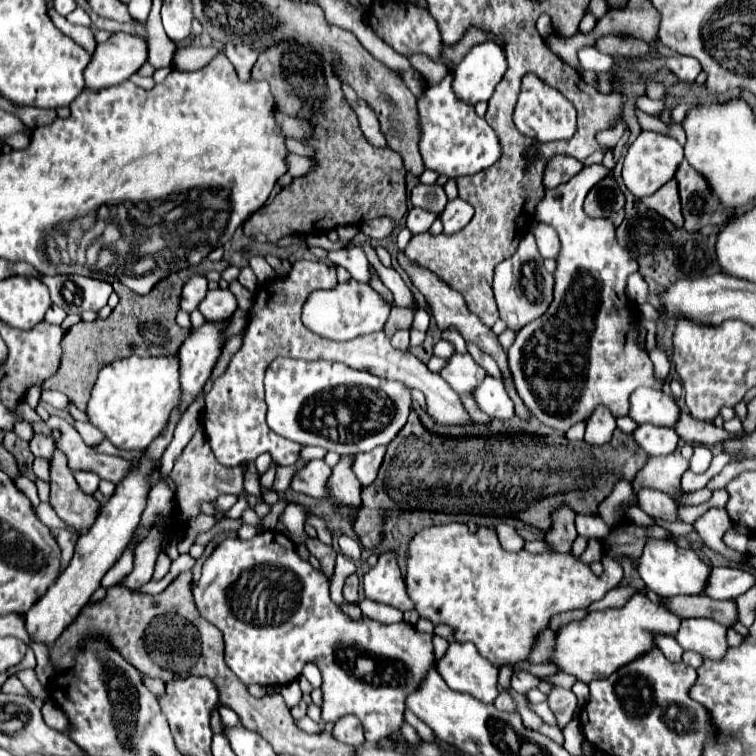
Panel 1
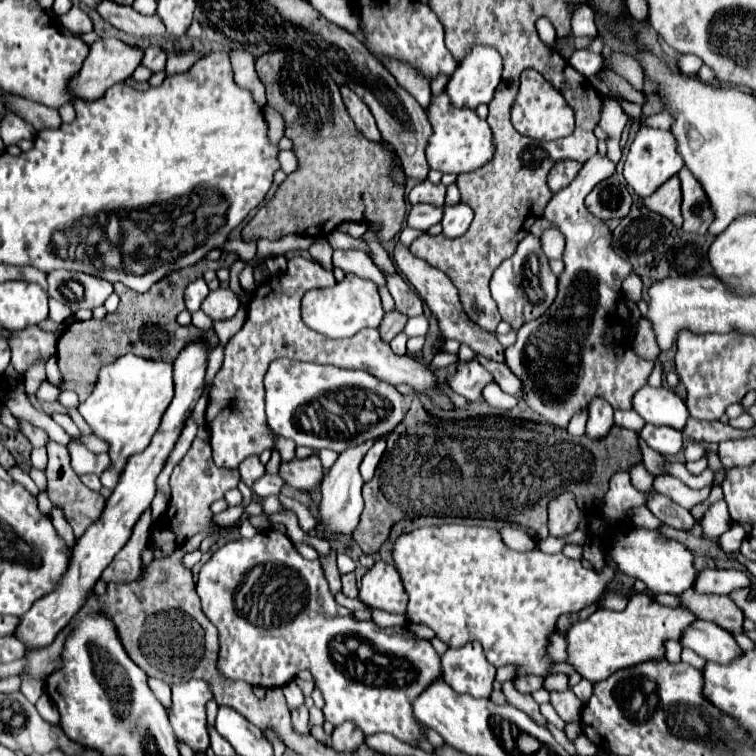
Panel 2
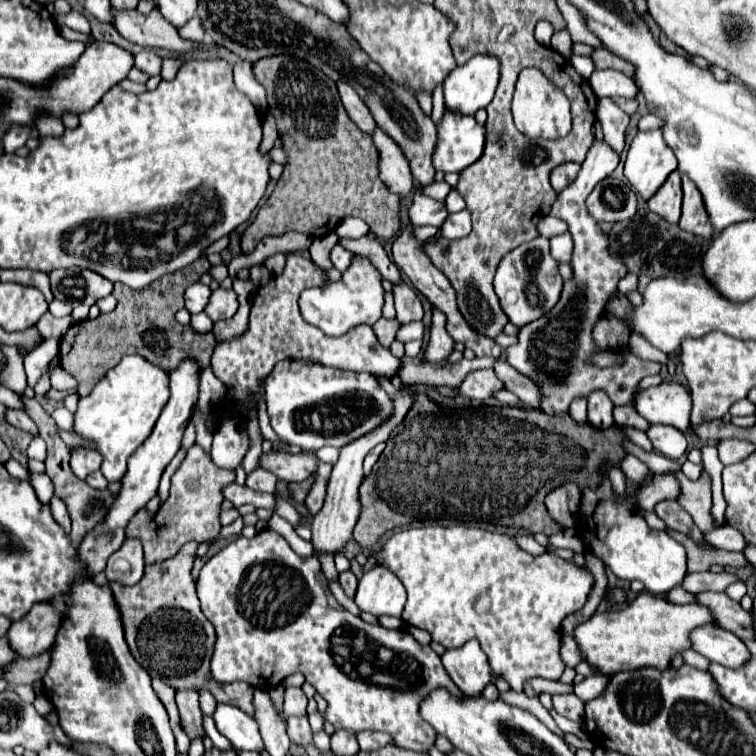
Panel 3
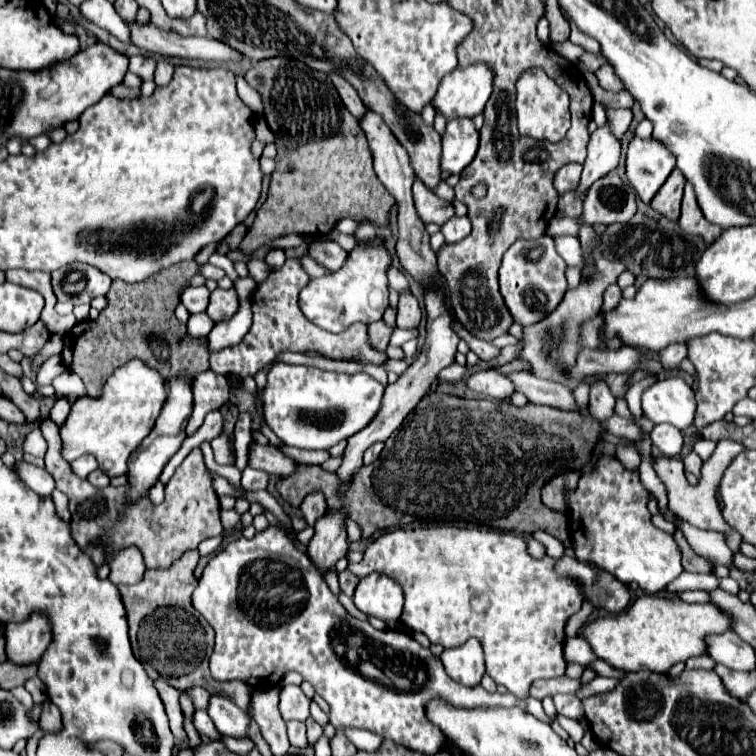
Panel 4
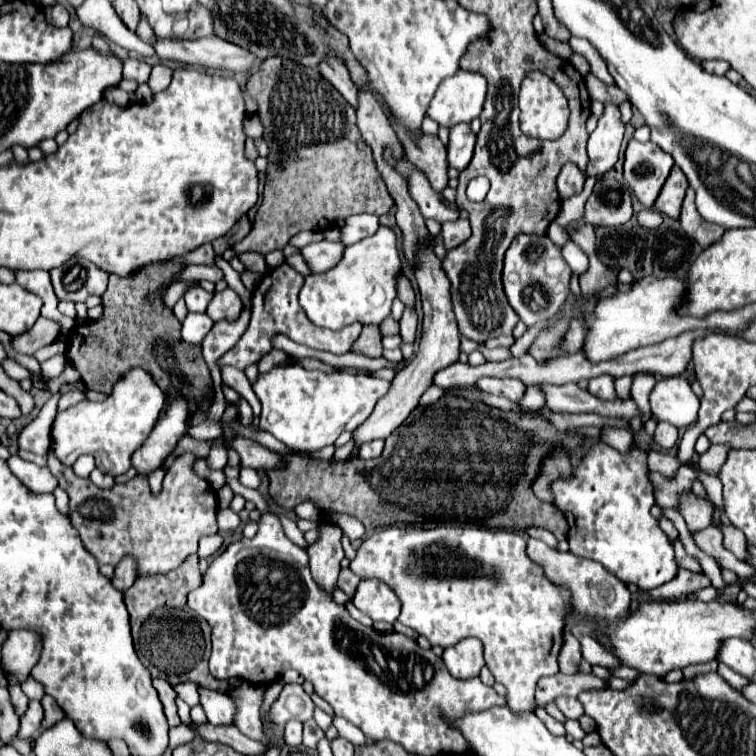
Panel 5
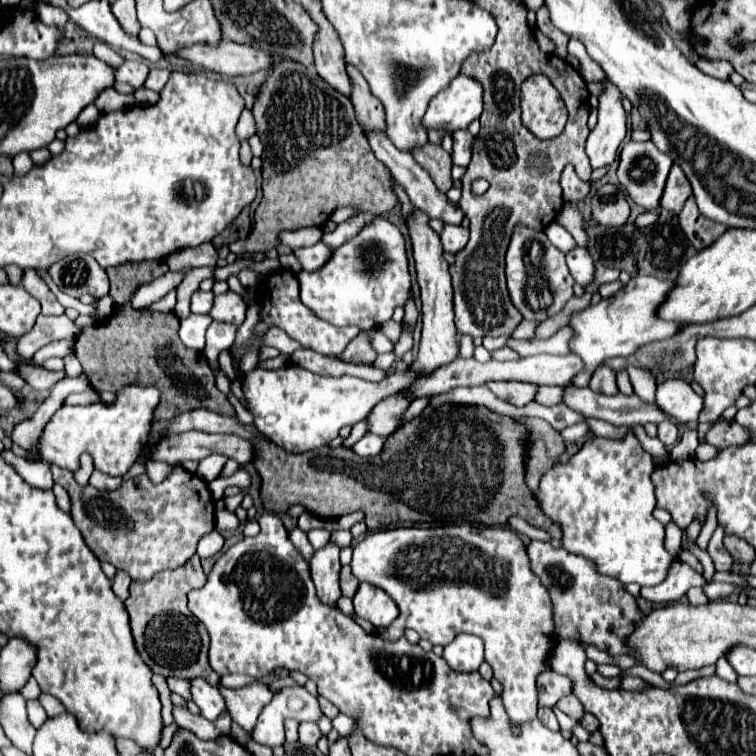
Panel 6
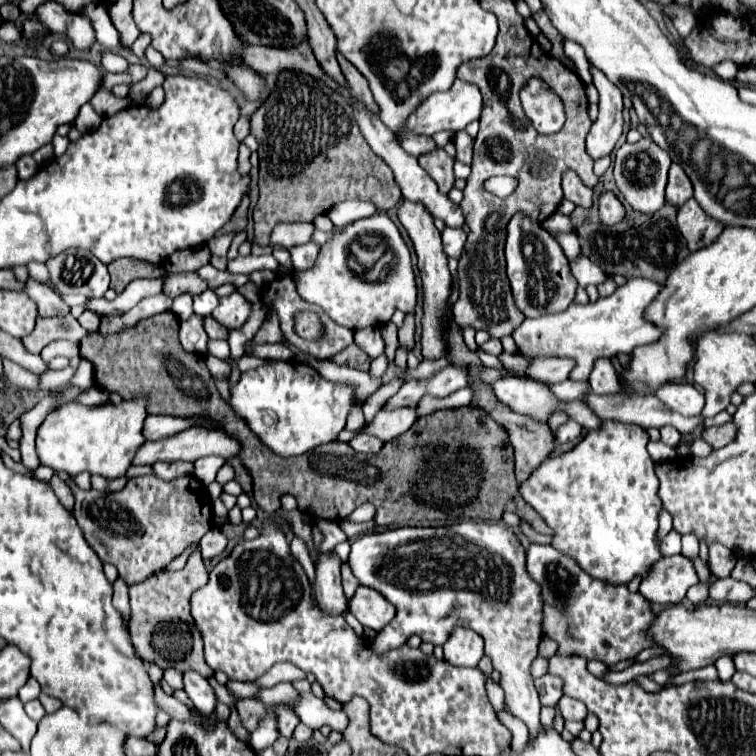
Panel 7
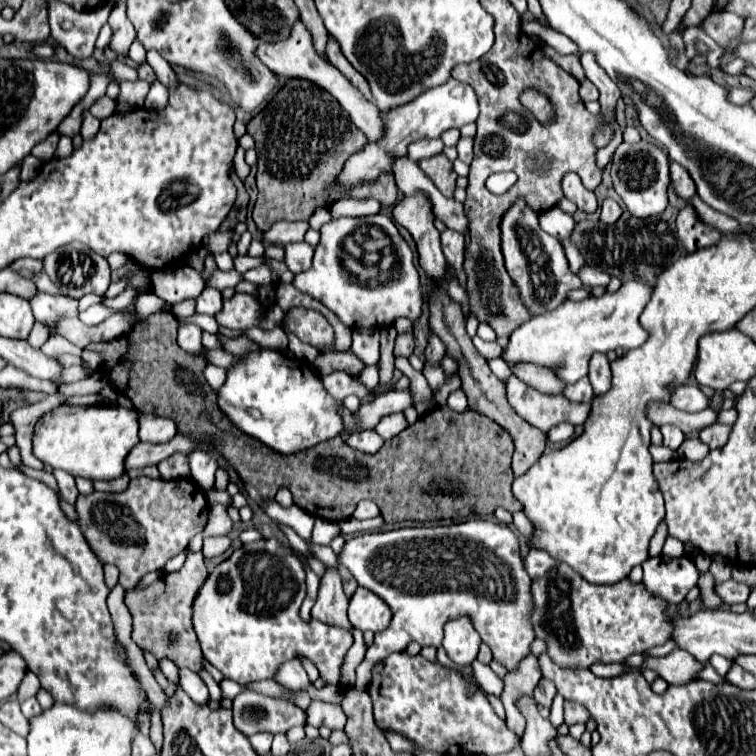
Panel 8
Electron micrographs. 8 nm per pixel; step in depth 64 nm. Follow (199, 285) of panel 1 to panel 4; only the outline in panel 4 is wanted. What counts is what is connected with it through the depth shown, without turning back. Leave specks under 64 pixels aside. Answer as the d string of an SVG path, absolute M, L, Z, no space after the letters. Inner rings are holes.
M200 286L200 288L188 288L180 300L182 304L188 308L190 314L198 314L198 312L204 312L206 306L208 306L208 298L210 298L210 292L206 286Z

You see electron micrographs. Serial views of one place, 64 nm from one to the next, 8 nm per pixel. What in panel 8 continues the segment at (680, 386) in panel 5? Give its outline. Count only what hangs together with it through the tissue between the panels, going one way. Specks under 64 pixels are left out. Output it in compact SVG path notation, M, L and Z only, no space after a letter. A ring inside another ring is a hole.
M684 384L674 390L670 404L678 410L684 410L684 412L700 412L700 410L708 408L710 400L704 396L704 392L698 386Z

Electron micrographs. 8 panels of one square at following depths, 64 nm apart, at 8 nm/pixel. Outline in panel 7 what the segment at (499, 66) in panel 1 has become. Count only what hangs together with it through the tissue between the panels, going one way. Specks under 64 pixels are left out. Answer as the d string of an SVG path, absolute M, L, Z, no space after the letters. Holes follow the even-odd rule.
M454 80L454 84L444 90L444 92L434 92L430 94L406 120L404 128L408 128L414 134L428 134L434 136L440 130L464 130L470 122L480 118L480 110L482 110L482 94L474 84L468 84L464 80Z

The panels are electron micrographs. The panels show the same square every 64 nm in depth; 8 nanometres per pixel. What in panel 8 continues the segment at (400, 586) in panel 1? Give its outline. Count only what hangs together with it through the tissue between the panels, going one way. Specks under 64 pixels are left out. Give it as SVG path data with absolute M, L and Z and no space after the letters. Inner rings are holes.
M358 588L350 598L348 618L354 628L362 632L372 630L374 634L378 634L388 628L392 620L392 612L384 604L384 600L374 596L374 592L368 592L366 588Z

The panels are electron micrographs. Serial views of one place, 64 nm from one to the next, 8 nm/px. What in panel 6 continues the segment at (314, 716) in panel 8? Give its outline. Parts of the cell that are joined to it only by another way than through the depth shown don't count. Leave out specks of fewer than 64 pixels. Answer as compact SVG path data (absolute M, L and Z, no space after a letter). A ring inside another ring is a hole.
M304 686L284 688L274 700L260 712L252 730L252 738L264 746L276 746L284 742L284 718L296 718L298 722L318 722L324 716L318 698ZM338 714L336 718L332 718L332 726L338 730L340 736L348 736L350 730L352 730L352 718L346 716L346 714Z

